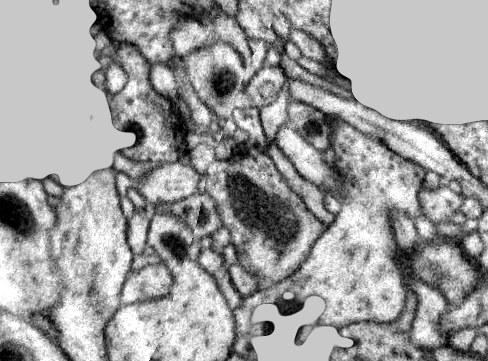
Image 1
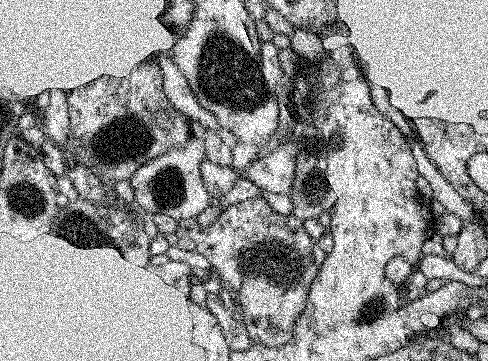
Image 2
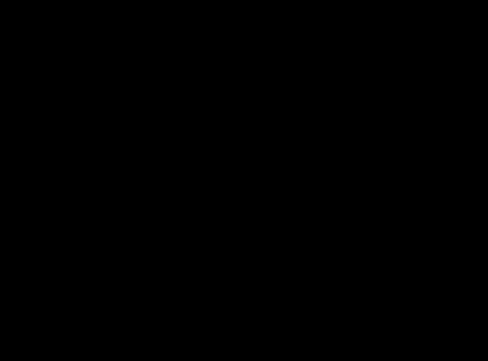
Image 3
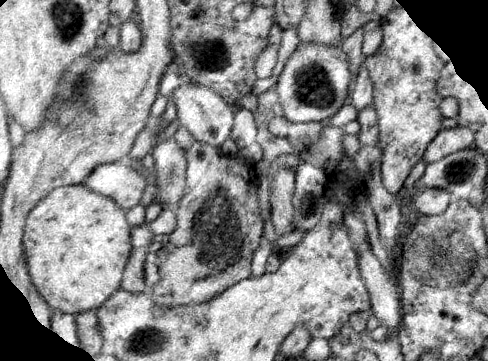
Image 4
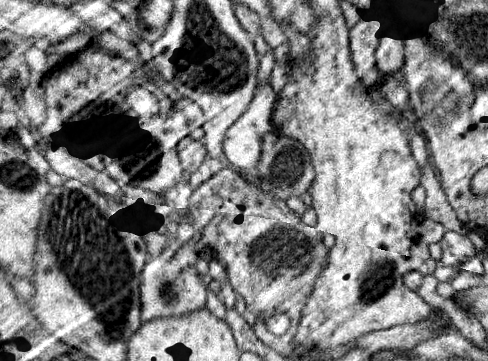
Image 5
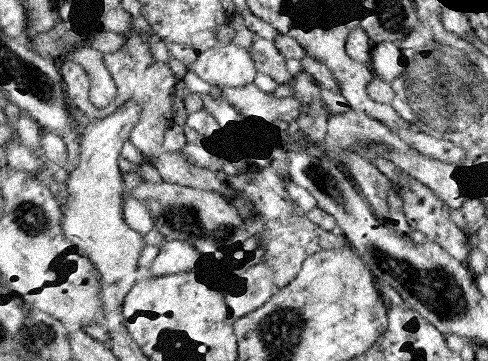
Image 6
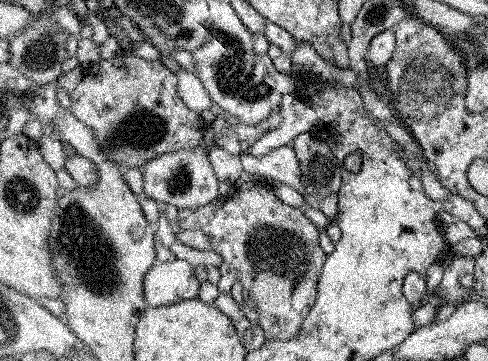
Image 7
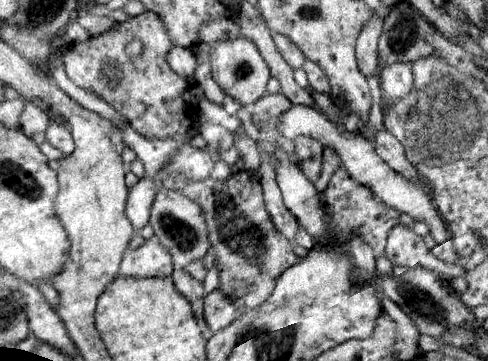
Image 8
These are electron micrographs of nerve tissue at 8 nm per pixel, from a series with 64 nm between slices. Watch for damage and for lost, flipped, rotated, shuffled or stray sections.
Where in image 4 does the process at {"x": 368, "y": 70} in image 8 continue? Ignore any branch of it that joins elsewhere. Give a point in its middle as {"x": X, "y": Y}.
{"x": 447, "y": 142}

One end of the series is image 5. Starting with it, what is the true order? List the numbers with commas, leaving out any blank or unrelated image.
5, 2, 7, 4, 1, 8, 6

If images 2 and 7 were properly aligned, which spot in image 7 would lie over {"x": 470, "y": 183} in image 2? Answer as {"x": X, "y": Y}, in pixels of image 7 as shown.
{"x": 465, "y": 184}

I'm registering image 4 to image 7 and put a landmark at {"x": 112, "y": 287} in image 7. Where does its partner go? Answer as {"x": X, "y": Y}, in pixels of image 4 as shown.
{"x": 68, "y": 148}

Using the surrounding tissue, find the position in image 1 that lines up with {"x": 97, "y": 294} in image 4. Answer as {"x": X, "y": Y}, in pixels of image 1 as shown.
{"x": 224, "y": 335}

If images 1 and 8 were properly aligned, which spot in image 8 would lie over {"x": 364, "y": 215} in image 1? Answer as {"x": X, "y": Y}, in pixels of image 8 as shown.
{"x": 333, "y": 253}

